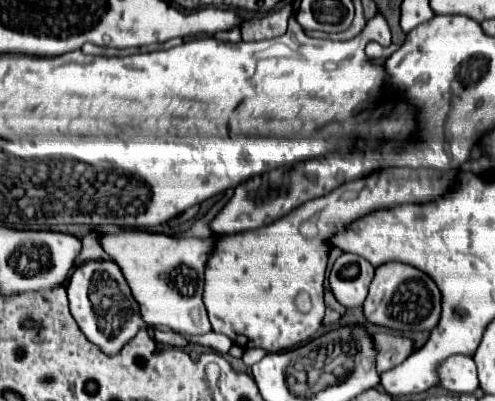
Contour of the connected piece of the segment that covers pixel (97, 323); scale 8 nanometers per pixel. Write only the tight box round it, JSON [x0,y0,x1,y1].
[67,261,147,355]

